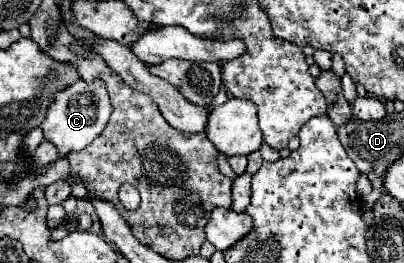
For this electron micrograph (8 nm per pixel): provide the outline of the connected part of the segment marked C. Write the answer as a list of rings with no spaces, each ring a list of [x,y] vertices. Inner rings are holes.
[[[78,79],[76,83],[68,85],[66,89],[54,95],[40,129],[44,131],[44,139],[56,145],[60,157],[68,157],[70,153],[82,151],[86,145],[90,145],[104,131],[110,115],[112,115],[112,105],[106,83],[102,79],[94,79],[90,83]]]

